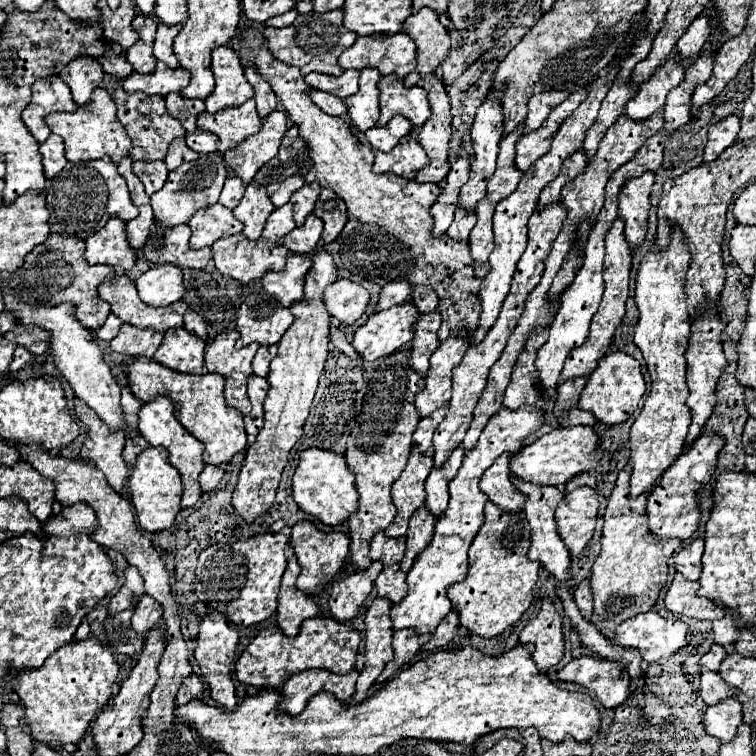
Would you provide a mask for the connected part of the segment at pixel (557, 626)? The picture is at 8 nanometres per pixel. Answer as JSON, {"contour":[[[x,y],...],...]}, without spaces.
{"contour":[[[544,598],[538,616],[530,620],[520,632],[520,642],[532,642],[536,646],[534,662],[538,670],[548,670],[560,662],[564,654],[562,618],[550,598]]]}

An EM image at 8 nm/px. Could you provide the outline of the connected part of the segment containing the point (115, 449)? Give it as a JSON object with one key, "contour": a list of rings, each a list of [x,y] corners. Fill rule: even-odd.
{"contour":[[[82,400],[76,402],[76,414],[86,428],[86,438],[84,438],[80,456],[86,462],[90,462],[94,468],[100,468],[108,484],[116,492],[122,492],[130,476],[130,470],[122,460],[122,448],[126,442],[124,432],[112,432],[98,418],[98,414],[92,408],[88,408]]]}

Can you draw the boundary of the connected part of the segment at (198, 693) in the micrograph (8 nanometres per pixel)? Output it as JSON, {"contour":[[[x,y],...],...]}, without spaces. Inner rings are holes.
{"contour":[[[192,674],[180,686],[178,696],[176,696],[176,704],[180,706],[180,704],[188,704],[190,700],[202,700],[202,694],[204,694],[204,684],[198,680],[196,674]]]}

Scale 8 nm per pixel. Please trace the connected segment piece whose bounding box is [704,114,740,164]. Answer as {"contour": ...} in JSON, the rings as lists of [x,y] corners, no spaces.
{"contour":[[[726,116],[720,122],[712,124],[708,130],[708,144],[704,148],[704,162],[712,162],[716,160],[718,154],[722,154],[734,140],[740,128],[740,120],[738,116]]]}

